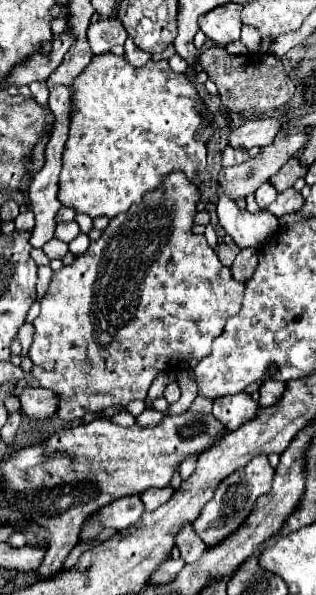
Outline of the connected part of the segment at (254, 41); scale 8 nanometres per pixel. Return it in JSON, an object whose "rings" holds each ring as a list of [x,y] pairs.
{"rings":[[[244,25],[244,27],[242,27],[242,37],[240,37],[240,41],[248,47],[250,53],[258,53],[258,51],[260,51],[260,41],[262,41],[262,37],[260,37],[258,29],[254,29],[252,25]]]}

